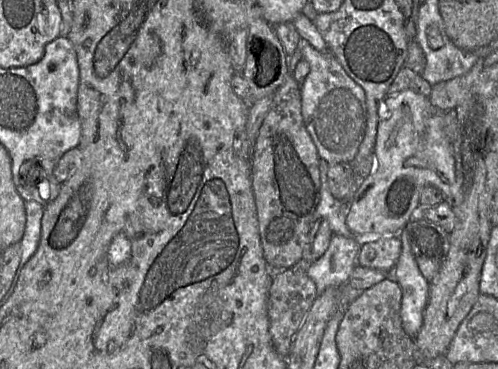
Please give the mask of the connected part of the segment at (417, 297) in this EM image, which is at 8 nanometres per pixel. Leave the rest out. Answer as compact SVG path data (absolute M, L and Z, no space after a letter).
M403 229L398 236L402 242L401 254L391 276L402 289L402 327L409 336L415 337L423 324L430 284L419 270L406 230Z

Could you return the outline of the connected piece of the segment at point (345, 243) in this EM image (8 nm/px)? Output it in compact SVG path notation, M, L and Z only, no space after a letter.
M333 235L325 253L316 261L306 264L306 273L316 285L317 295L322 294L329 287L345 285L357 263L360 244L354 238Z

